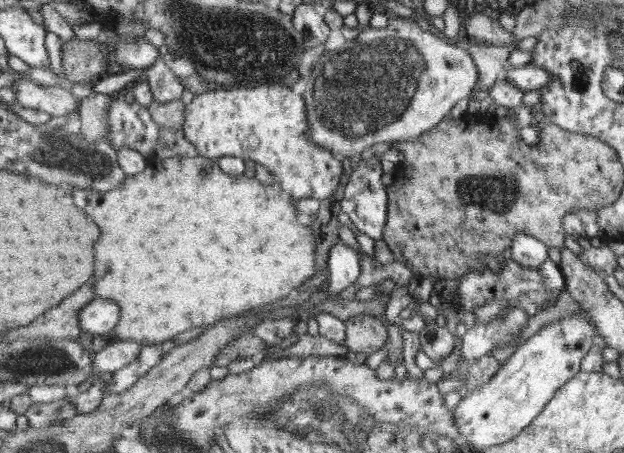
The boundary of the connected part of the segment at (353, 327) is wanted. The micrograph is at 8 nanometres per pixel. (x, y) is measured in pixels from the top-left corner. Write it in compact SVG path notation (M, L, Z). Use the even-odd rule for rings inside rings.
M369 314L355 315L345 321L347 326L346 345L349 350L367 355L383 348L389 340L387 325L381 318Z

